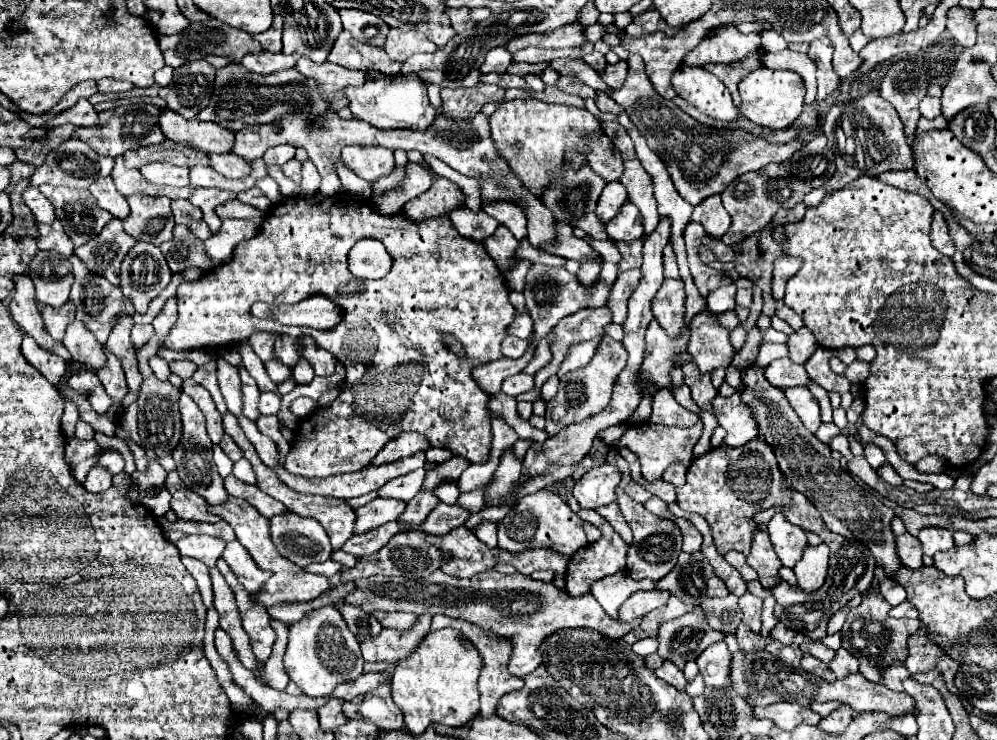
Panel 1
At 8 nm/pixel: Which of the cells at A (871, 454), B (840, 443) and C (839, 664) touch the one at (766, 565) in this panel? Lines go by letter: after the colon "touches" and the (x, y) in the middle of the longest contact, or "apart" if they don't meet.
A: apart
B: apart
C: apart

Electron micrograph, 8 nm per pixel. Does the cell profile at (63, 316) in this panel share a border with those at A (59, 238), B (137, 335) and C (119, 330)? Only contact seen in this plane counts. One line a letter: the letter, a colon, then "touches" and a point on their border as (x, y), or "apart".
A: apart
B: apart
C: apart

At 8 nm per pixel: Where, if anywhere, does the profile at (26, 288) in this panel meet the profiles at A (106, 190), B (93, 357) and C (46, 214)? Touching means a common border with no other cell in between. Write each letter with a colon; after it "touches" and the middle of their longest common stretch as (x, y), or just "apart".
A: apart
B: touches (67, 350)
C: apart

